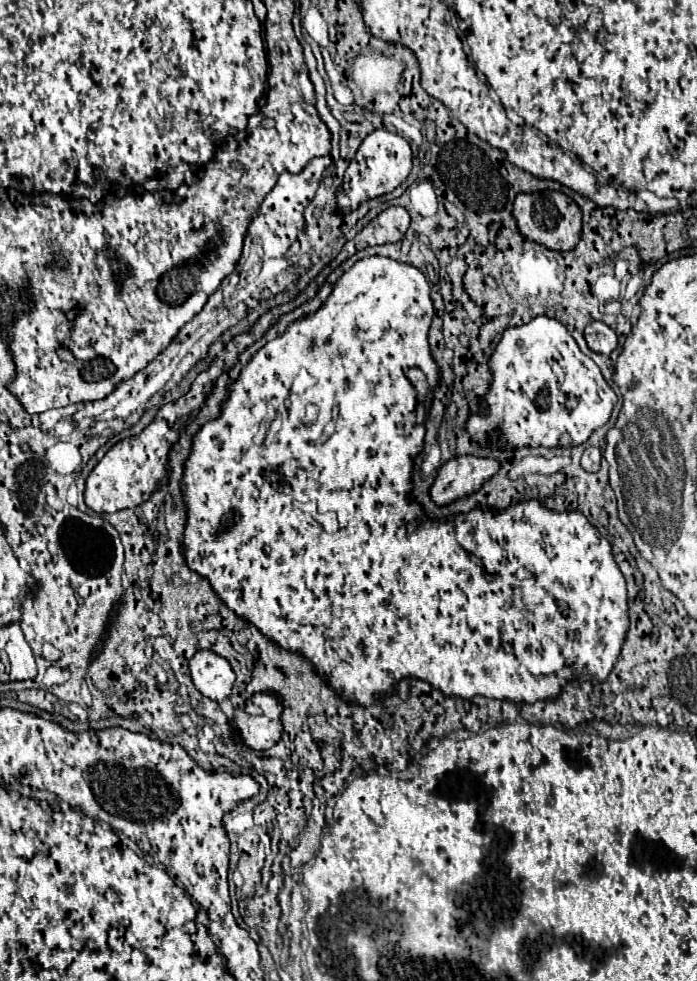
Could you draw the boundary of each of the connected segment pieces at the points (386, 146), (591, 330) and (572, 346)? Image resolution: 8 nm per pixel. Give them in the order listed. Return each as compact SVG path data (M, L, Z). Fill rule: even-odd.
M377 129L373 133L369 133L361 147L357 149L353 161L349 163L343 183L337 189L337 201L335 201L335 209L339 213L349 213L355 211L363 201L367 199L375 199L381 197L385 193L391 193L393 189L397 189L407 177L413 166L413 152L409 143L397 135L397 133L389 133L385 129Z
M591 321L585 327L585 341L591 351L603 353L603 355L609 355L617 347L615 331L609 325L605 325L603 321Z
M545 315L535 317L527 325L521 327L509 327L503 331L501 341L497 343L493 355L489 357L489 371L491 371L491 385L489 391L485 393L487 409L483 413L469 413L469 419L465 421L465 431L481 445L489 447L491 439L489 435L497 431L497 443L499 449L503 451L513 451L517 447L575 447L585 443L591 433L605 425L611 417L611 411L617 403L615 391L605 383L599 367L591 357L581 353L579 345L571 337L571 333L555 319L549 319ZM551 361L561 363L565 371L565 381L559 383L553 369Z

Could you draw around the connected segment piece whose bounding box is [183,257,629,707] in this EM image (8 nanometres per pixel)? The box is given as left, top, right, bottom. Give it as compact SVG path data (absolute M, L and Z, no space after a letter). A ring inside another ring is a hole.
M365 257L357 261L347 273L343 273L343 277L335 283L331 297L315 315L295 321L279 339L269 341L251 357L239 379L231 385L231 393L221 411L221 417L205 423L193 437L193 453L185 463L183 501L187 503L187 527L183 547L187 565L195 573L211 581L213 591L223 599L229 609L233 609L239 617L249 619L263 635L267 635L283 649L299 651L303 657L313 661L313 665L317 665L317 673L329 677L329 681L333 681L333 685L337 685L337 689L341 689L341 693L345 693L349 701L357 701L363 707L369 705L369 701L375 701L375 693L389 695L389 685L393 685L393 681L401 681L401 677L421 677L423 681L437 685L437 689L441 689L445 695L453 693L463 699L485 695L493 699L525 703L533 703L545 697L557 697L561 685L565 683L565 679L557 679L557 673L563 667L571 667L573 671L583 673L589 679L597 677L593 679L593 683L601 683L607 679L609 671L619 659L621 647L625 643L625 633L629 629L627 587L625 577L613 559L609 541L605 541L605 537L585 519L585 515L577 511L553 513L543 505L537 505L537 501L523 501L521 505L513 505L513 509L505 509L505 513L485 513L485 509L477 507L467 515L459 515L459 521L423 523L425 515L421 513L421 507L407 499L411 491L413 459L423 449L425 427L415 423L415 389L403 371L419 367L431 385L437 385L439 381L437 363L433 361L433 357L429 357L427 343L427 331L435 315L429 291L429 283L417 267L397 263L387 257ZM301 369L307 369L309 375L317 379L317 383L309 387L303 395L291 395L291 383ZM267 403L273 405L275 411L281 415L281 429L277 431L271 445L257 445L253 437L265 421ZM307 403L319 407L317 419L311 423L305 421ZM329 423L333 423L335 429L325 439L325 425ZM297 499L315 501L321 513L333 511L339 521L339 531L327 533L313 517L305 515L293 505L293 501Z

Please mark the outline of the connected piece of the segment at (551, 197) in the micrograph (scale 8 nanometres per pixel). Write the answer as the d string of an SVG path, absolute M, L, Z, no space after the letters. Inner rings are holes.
M561 191L517 193L513 201L513 217L517 221L519 233L525 239L541 243L553 251L571 251L581 239L581 209Z

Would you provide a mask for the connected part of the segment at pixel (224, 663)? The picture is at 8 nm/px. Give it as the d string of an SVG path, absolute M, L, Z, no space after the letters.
M199 649L188 662L195 687L213 701L221 702L231 695L235 673L229 661L209 649Z

